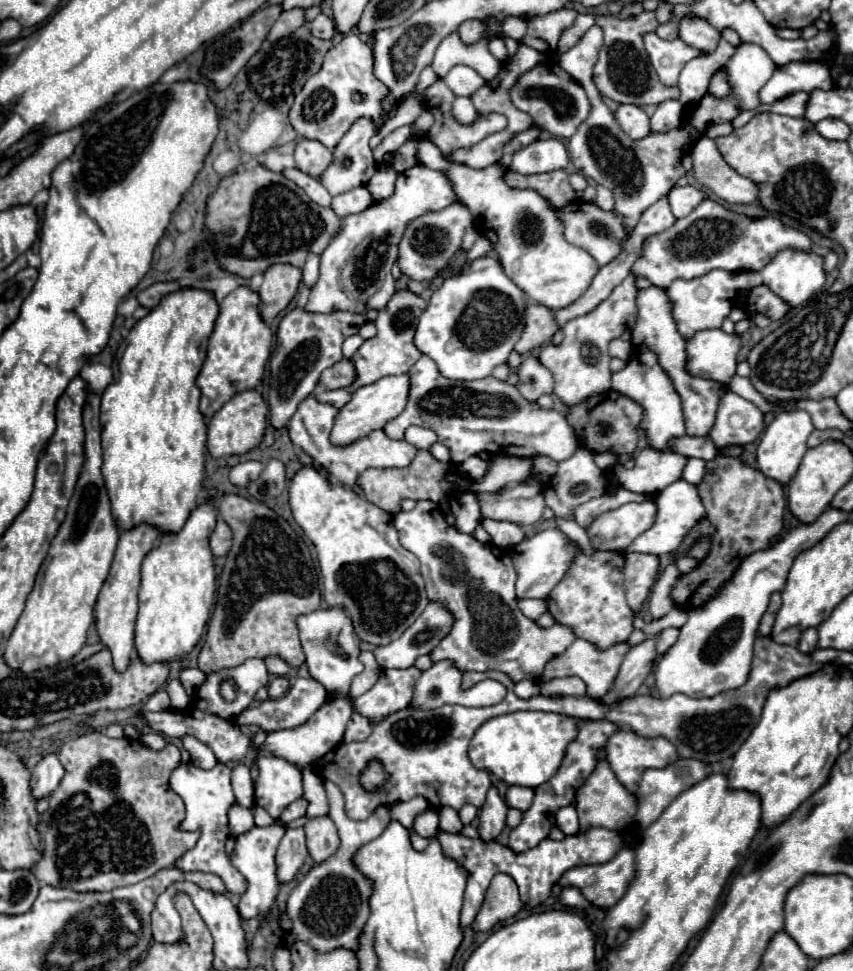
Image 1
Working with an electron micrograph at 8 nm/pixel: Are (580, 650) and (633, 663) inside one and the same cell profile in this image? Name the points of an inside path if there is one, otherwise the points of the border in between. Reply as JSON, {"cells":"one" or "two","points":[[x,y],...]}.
{"cells":"two","points":[[600,700],[600,698],[604,697],[604,694],[607,694],[612,689],[612,684],[619,674],[620,666],[631,647]]}

